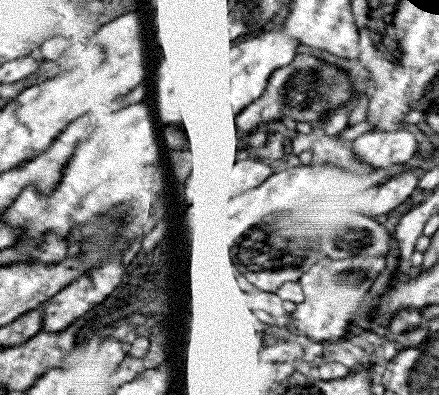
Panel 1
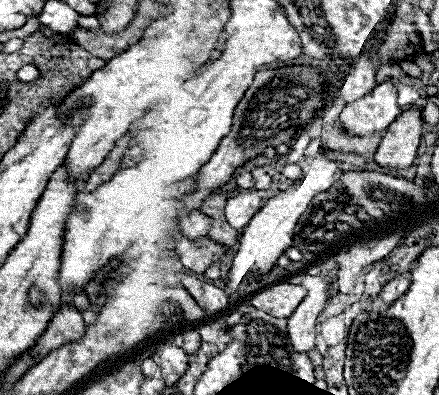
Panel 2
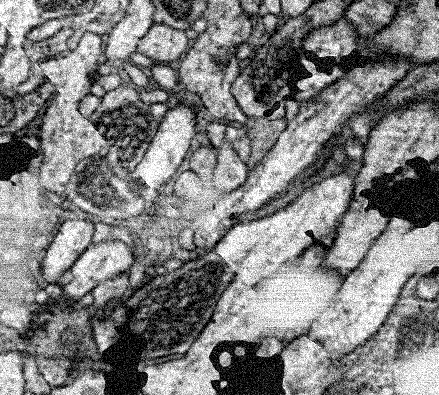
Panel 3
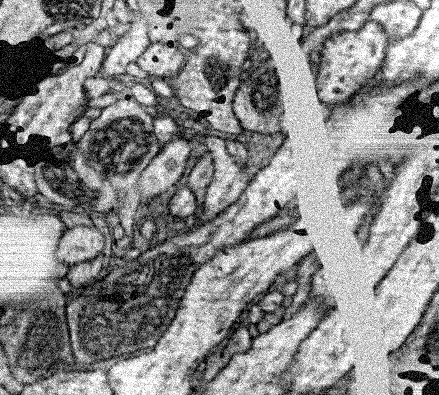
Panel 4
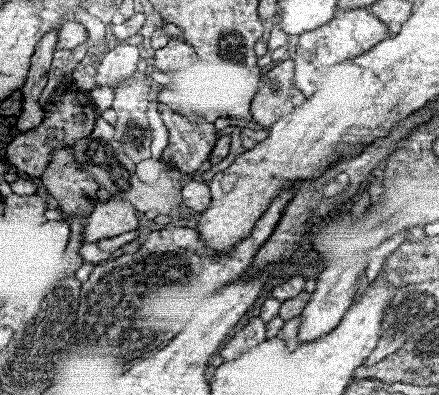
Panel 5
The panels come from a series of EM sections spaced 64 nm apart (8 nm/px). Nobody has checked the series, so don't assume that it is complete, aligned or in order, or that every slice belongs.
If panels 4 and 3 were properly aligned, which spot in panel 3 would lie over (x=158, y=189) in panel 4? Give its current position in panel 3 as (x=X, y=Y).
(x=162, y=172)

